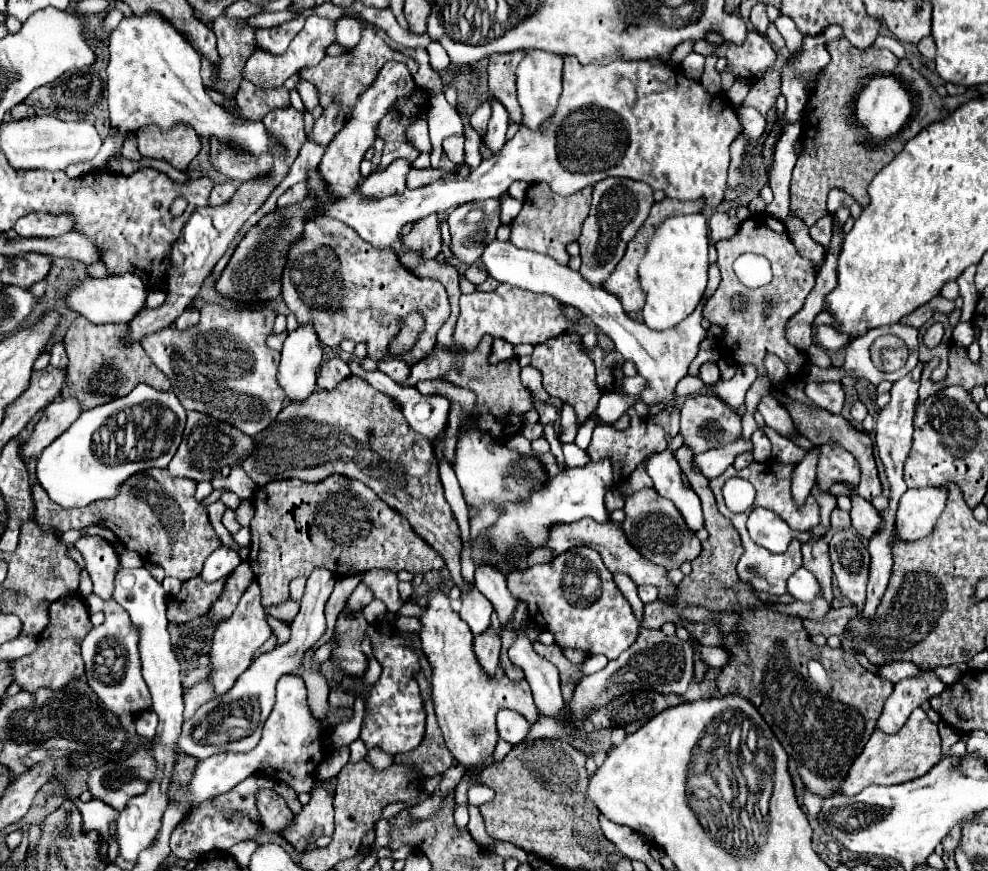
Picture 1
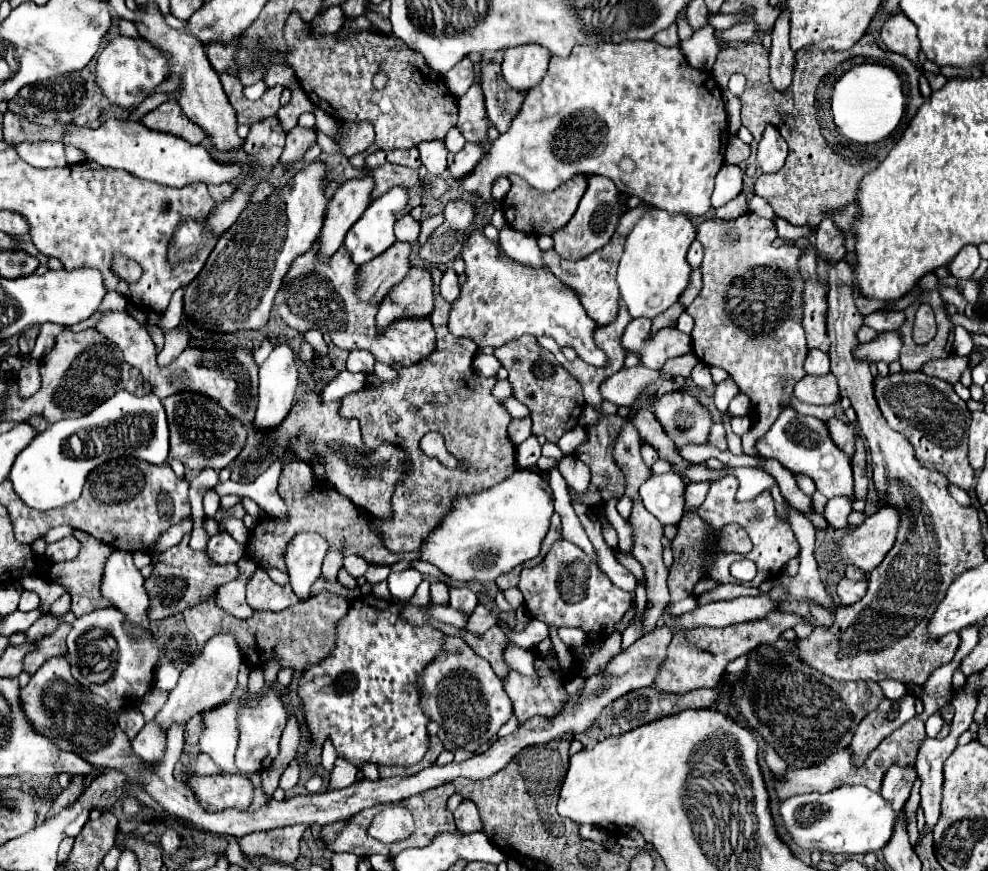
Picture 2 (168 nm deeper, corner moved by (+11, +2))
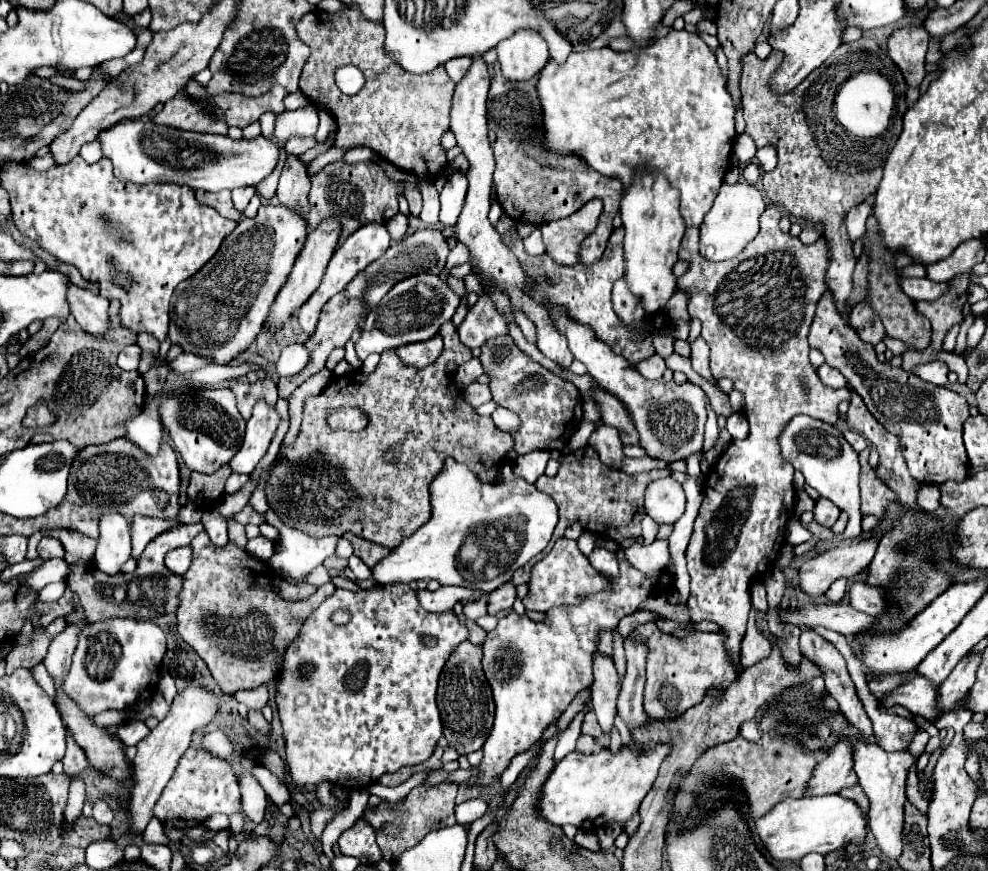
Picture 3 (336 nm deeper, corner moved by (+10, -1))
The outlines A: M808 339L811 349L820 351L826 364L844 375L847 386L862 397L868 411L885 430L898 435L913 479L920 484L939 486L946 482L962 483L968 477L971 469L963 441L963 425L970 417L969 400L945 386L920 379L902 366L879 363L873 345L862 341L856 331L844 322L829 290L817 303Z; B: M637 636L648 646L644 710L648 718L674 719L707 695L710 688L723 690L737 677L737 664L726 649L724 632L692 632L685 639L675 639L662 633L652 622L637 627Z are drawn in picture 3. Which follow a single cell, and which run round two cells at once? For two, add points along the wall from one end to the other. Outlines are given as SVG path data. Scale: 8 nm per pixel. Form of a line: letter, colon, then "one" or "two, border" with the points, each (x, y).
A: one
B: one

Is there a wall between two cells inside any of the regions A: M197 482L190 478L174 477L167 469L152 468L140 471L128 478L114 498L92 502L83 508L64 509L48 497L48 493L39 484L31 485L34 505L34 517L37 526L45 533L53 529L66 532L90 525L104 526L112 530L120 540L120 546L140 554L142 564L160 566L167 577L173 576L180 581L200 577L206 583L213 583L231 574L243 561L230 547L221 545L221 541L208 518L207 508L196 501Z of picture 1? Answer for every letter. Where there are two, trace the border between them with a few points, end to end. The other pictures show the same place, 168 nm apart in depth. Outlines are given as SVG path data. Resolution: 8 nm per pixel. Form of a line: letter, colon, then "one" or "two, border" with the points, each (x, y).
A: two, border (220, 544), (203, 561), (199, 576)

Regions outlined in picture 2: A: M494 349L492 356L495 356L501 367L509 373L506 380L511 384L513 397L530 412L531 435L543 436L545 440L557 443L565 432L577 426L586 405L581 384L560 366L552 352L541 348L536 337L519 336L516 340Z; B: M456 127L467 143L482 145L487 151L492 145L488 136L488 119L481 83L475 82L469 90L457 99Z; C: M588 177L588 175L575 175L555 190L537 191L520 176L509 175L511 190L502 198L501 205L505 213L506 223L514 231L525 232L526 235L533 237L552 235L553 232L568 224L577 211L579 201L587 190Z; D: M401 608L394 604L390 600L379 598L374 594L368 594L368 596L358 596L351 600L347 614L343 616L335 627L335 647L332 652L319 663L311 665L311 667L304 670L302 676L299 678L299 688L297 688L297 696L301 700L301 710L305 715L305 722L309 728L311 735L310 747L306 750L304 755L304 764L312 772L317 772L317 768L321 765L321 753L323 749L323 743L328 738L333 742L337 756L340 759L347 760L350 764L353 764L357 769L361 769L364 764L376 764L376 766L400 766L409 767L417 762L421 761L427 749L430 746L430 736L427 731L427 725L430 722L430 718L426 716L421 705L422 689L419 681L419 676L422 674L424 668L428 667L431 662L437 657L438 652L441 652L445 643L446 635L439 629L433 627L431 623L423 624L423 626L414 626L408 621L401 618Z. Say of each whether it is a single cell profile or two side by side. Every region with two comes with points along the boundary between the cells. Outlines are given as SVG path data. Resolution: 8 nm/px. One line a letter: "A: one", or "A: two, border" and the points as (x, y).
A: one
B: one
C: one
D: one

